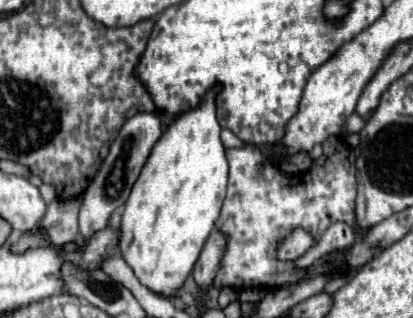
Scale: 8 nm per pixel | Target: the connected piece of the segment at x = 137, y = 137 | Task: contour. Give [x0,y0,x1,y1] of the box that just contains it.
[78,113,162,239]

